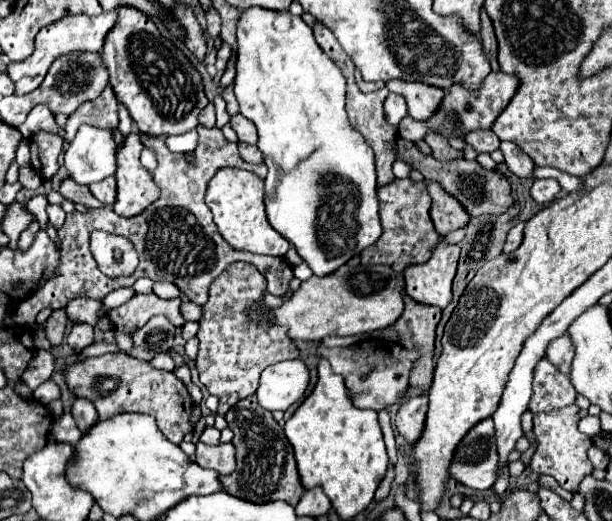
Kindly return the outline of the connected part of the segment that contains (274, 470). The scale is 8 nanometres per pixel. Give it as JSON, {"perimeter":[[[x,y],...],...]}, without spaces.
{"perimeter":[[[253,395],[237,403],[233,409],[229,409],[225,419],[227,427],[235,433],[233,445],[237,447],[237,469],[229,477],[221,475],[223,489],[239,499],[253,503],[267,503],[281,499],[291,505],[297,505],[305,489],[301,489],[301,477],[297,471],[291,443],[287,441],[283,427],[273,419],[271,411],[261,409],[257,397]]]}

